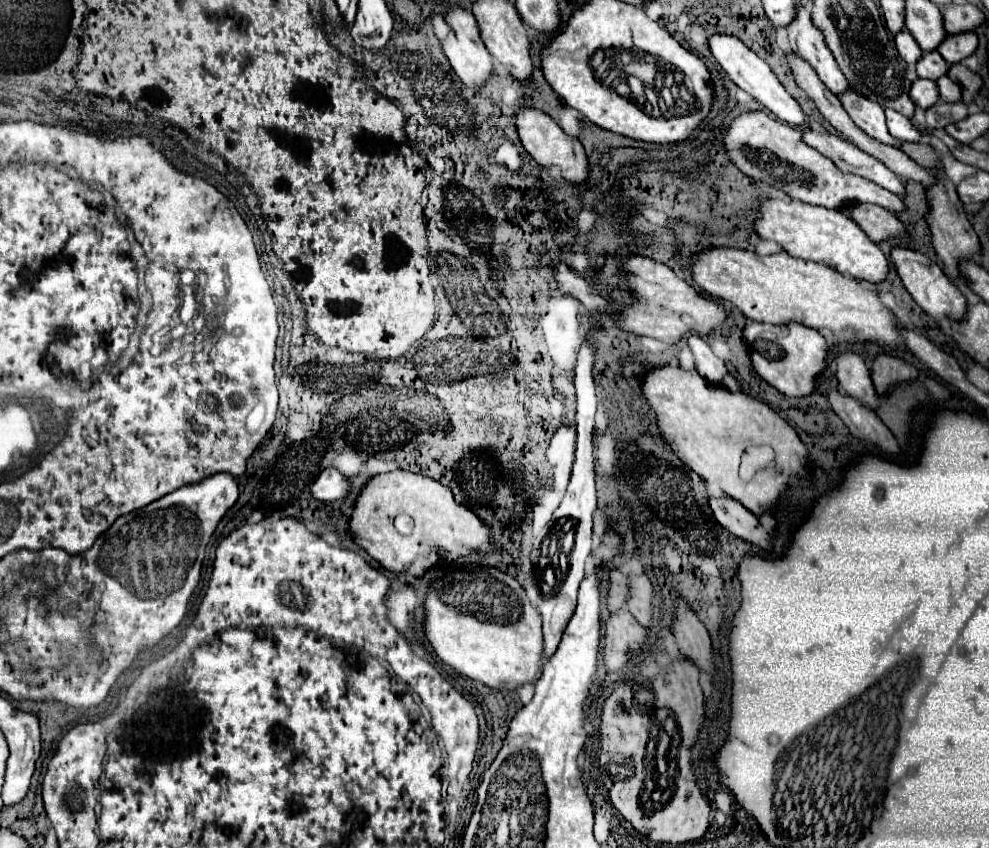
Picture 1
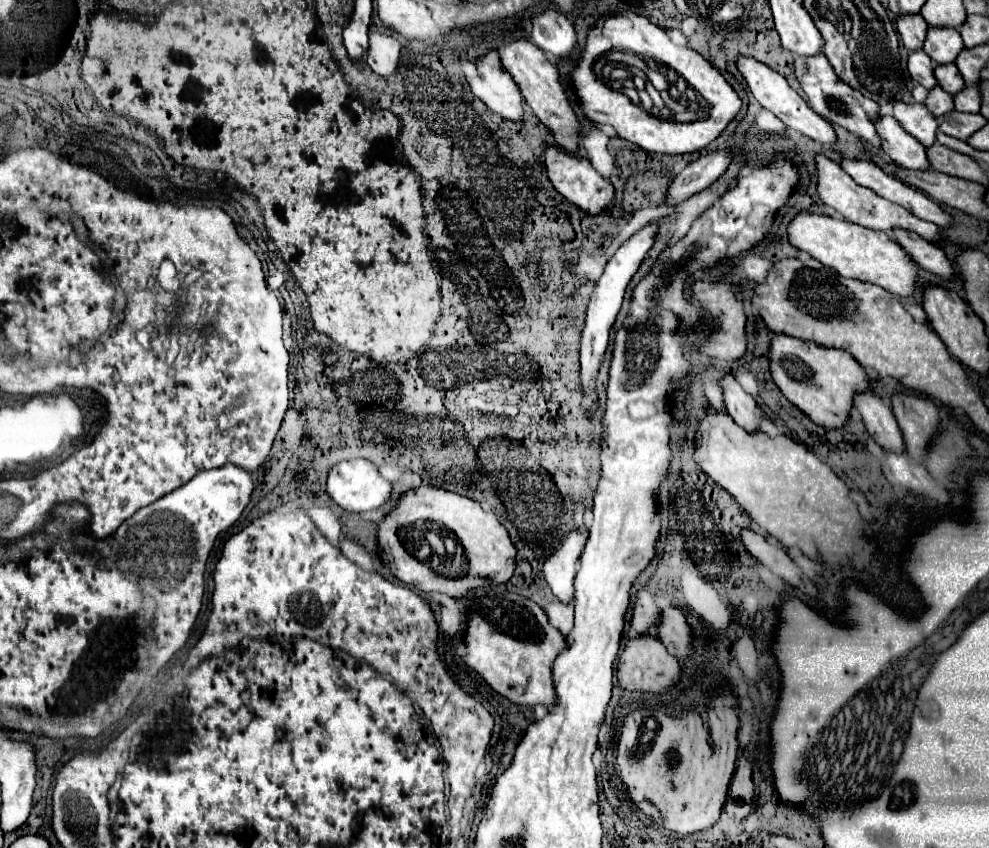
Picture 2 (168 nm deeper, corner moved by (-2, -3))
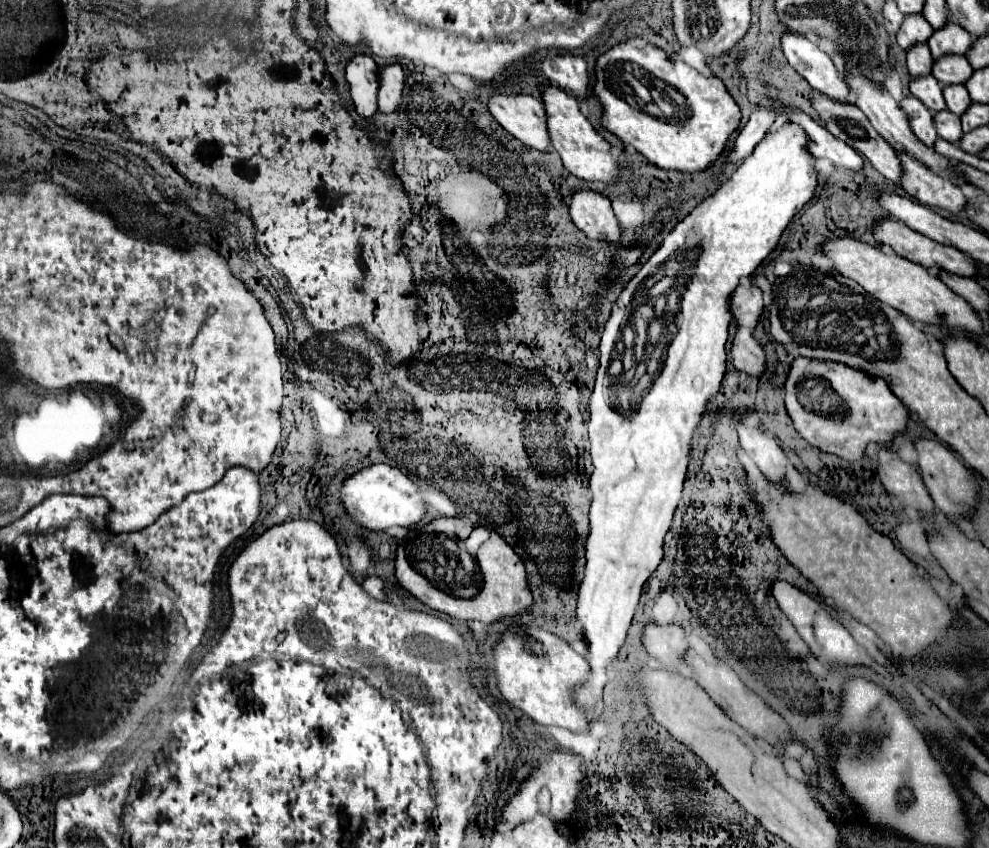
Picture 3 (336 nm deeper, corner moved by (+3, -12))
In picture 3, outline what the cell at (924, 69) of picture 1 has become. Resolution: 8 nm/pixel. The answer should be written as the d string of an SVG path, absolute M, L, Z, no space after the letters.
M945 85L943 87L943 97L947 103L947 109L955 115L961 115L969 105L971 105L971 97L965 89L965 85Z

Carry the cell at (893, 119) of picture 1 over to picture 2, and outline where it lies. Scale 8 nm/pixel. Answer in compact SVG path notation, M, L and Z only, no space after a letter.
M896 102L894 104L894 118L902 124L906 132L910 132L918 142L926 148L936 142L938 120L928 112L926 104L920 102Z

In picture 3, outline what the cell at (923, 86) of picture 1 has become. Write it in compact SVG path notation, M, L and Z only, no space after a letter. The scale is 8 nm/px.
M943 109L935 115L935 129L937 129L937 135L955 143L963 131L961 131L961 121L959 121L959 115L953 115L951 111Z

